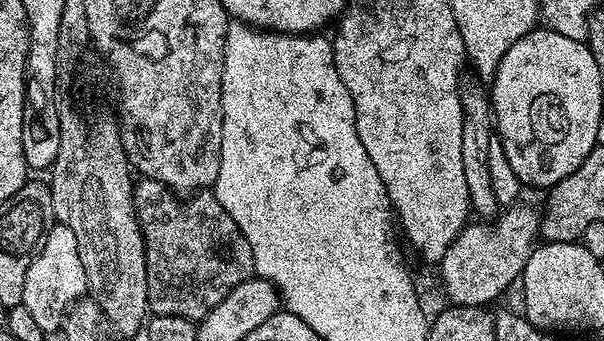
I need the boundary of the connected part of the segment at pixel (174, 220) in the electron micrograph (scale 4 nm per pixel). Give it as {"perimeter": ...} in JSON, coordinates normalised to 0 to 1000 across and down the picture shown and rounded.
{"perimeter":[[[255,531],[248,551],[235,551],[235,575],[242,575],[242,657],[248,657],[248,704],[255,704],[255,716],[295,716],[295,762],[242,762],[245,821],[255,821],[255,868],[245,868],[245,886],[255,880],[248,915],[257,903],[262,903],[257,927],[301,915],[298,933],[331,944],[373,874],[376,856],[422,806],[417,721],[411,721],[411,698],[397,686],[397,663],[374,630],[371,604],[364,604],[353,560],[323,563],[308,584],[290,581],[273,540]]]}

